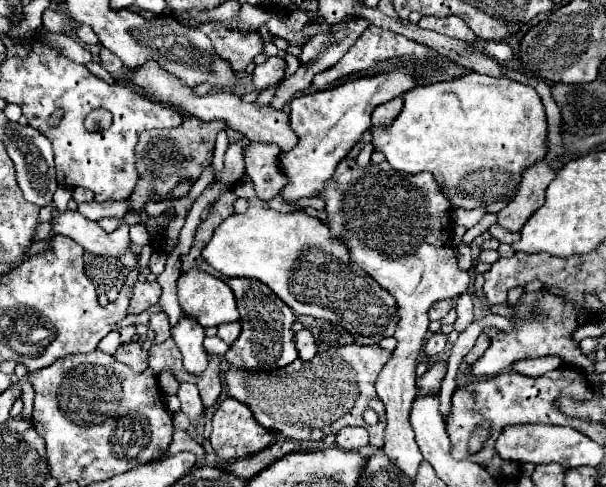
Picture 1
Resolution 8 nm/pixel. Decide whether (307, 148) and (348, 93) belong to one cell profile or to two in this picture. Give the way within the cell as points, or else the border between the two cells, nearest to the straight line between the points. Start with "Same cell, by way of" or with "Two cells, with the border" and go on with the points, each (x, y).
Same cell, by way of (329, 123)

